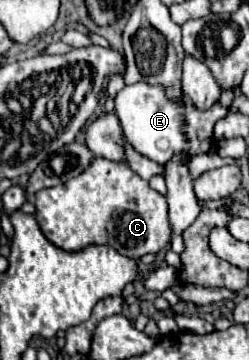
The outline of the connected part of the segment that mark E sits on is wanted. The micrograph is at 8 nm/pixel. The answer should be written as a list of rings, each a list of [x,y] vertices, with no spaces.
[[[136,82],[124,86],[116,94],[116,116],[132,148],[152,162],[164,166],[176,154],[194,158],[198,154],[208,154],[214,150],[218,144],[214,138],[214,124],[228,116],[228,108],[216,102],[212,108],[200,110],[188,100],[170,100],[166,96],[166,88],[160,84],[152,86],[146,82]]]

